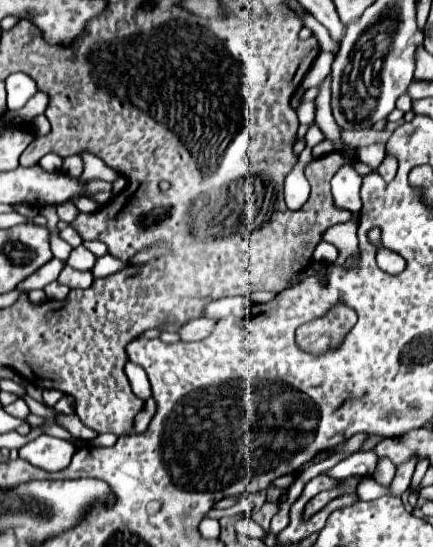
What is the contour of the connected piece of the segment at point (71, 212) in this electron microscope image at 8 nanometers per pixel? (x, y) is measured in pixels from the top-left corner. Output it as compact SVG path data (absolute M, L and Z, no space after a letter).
M68 200L66 204L60 204L56 208L58 208L58 218L64 220L64 222L72 222L78 216L78 208L74 206L72 200Z

